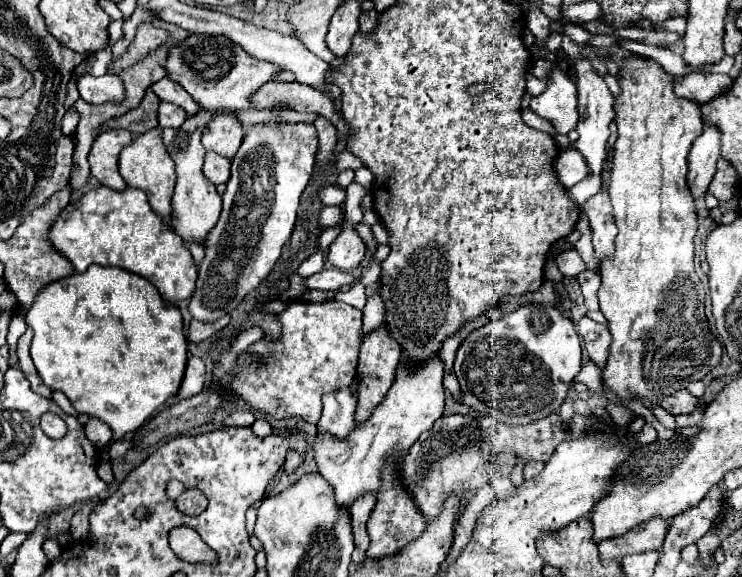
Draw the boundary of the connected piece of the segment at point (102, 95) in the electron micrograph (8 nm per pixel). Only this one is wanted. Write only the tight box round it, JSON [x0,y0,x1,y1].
[77,74,125,104]

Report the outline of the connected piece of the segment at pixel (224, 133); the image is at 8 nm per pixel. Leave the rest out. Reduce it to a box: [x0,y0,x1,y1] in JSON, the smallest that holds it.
[203,116,243,160]

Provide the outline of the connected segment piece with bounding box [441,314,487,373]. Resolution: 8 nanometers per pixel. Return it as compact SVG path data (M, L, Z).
M484 314L464 324L458 333L445 340L441 349L441 359L443 360L444 373L451 372L456 352L461 345L461 342L468 336L468 334L476 329L477 323L479 322L480 325L484 325L487 322L487 318Z

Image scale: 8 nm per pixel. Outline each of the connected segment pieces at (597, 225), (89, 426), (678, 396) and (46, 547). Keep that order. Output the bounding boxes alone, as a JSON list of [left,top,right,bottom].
[[583,192,617,262],[85,418,111,446],[661,390,707,416],[43,538,61,560]]

